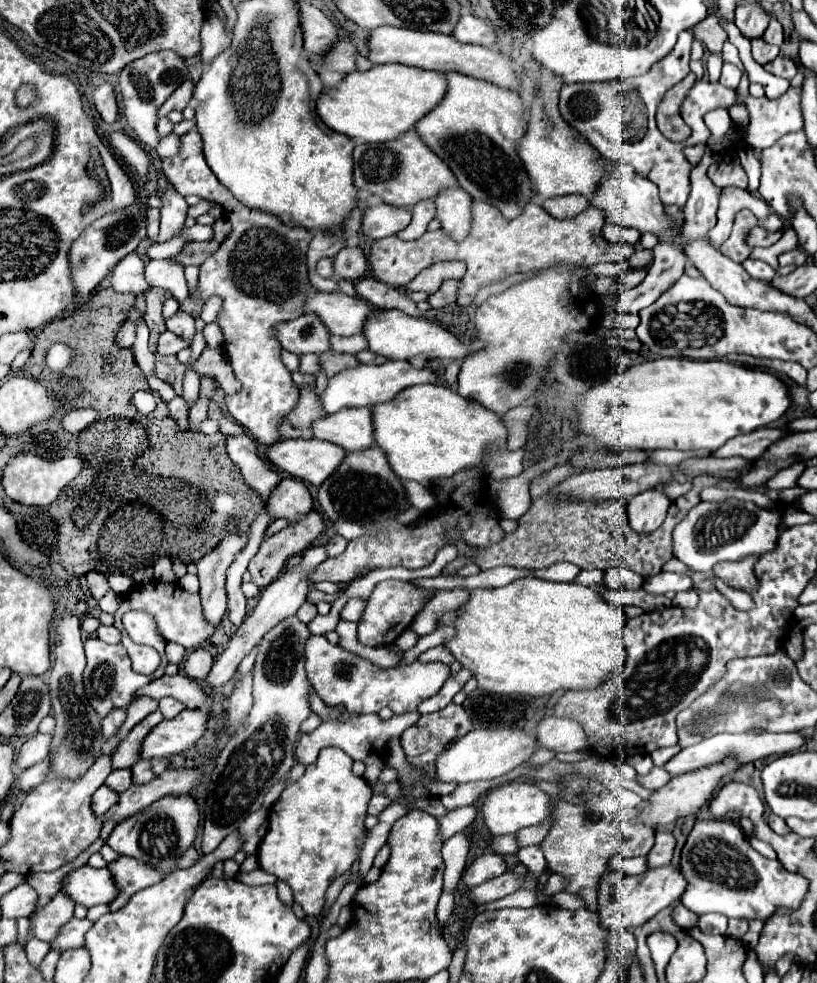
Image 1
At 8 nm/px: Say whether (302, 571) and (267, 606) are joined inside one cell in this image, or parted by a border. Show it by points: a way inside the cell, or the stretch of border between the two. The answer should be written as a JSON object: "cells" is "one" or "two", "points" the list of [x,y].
{"cells":"one","points":[[282,586]]}

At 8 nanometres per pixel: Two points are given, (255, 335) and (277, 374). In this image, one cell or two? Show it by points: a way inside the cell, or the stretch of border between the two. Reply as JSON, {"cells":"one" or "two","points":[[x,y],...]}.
{"cells":"one","points":[[265,355]]}

